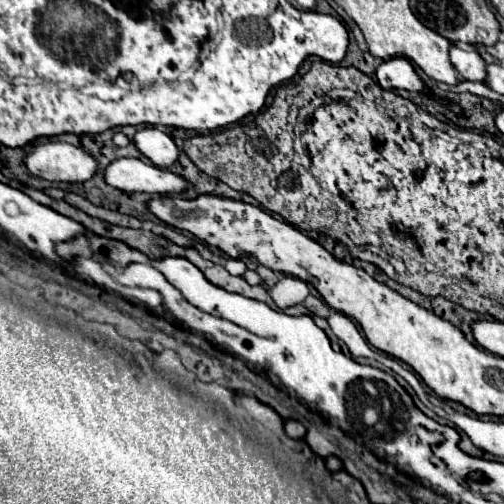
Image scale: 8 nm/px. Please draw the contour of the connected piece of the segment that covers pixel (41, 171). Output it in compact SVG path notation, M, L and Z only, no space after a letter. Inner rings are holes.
M41 142L25 160L31 174L49 182L87 182L99 162L85 150L65 142Z

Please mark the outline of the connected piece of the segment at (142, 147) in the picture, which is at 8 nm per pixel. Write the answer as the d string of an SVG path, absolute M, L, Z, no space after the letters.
M141 128L133 136L133 144L145 158L149 158L159 168L169 168L179 156L175 142L157 128Z

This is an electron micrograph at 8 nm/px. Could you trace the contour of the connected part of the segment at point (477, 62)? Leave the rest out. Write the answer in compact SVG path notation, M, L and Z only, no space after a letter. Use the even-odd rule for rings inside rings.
M457 46L449 48L449 60L453 62L453 68L459 72L465 80L485 80L485 60L475 50L461 50Z

